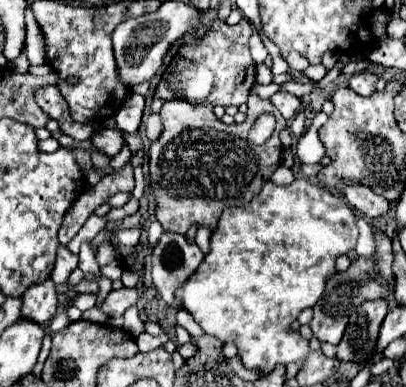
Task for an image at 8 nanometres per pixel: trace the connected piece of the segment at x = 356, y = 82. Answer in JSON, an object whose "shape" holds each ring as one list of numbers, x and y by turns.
{"shape":[[362,72,350,78,350,88,362,96,370,96,374,92,374,84,376,84,378,76,372,72]]}

